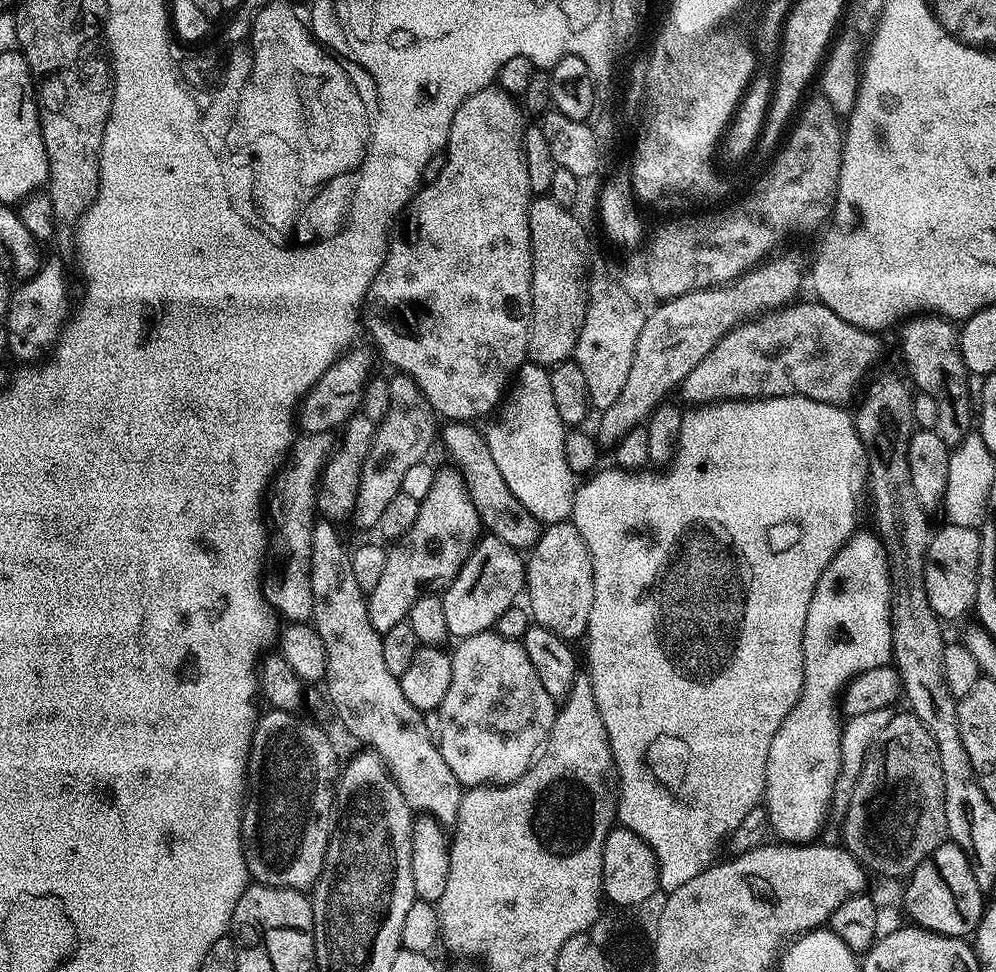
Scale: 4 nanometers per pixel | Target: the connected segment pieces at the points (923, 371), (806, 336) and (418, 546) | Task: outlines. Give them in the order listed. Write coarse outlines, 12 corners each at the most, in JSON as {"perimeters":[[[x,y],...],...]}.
{"perimeters":[[[926,314],[899,332],[911,383],[949,446],[974,428],[959,331]],[[793,302],[730,329],[684,379],[698,406],[848,406],[881,337]],[[441,467],[366,596],[373,633],[405,623],[476,549],[480,515]]]}

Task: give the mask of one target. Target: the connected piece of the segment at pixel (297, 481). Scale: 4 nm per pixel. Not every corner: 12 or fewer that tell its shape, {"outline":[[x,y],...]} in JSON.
{"outline":[[331,432],[297,435],[274,482],[284,549],[266,580],[288,622],[312,619],[312,529]]}

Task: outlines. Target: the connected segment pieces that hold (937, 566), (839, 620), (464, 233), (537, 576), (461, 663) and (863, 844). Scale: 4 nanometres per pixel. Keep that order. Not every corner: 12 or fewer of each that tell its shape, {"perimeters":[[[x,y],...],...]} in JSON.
{"perimeters":[[[945,523],[924,559],[924,589],[941,621],[971,613],[980,532]],[[875,531],[822,570],[804,681],[774,734],[762,806],[821,835],[840,773],[838,701],[890,660],[892,575]],[[462,101],[371,295],[375,347],[476,422],[528,360],[526,121]],[[568,520],[526,556],[539,627],[576,642],[594,606],[592,559]],[[521,641],[450,652],[438,750],[462,786],[513,784],[558,711]],[[911,710],[872,743],[842,844],[907,877],[949,839],[938,742]]]}

